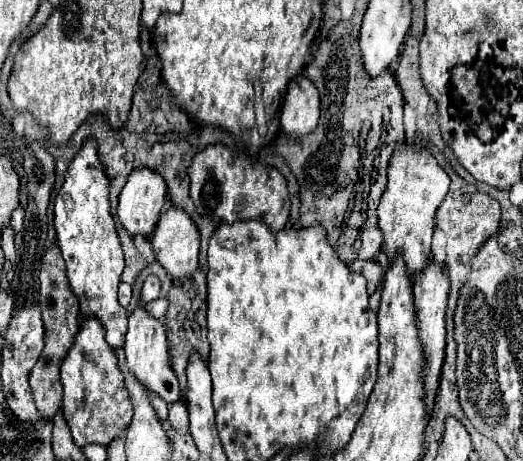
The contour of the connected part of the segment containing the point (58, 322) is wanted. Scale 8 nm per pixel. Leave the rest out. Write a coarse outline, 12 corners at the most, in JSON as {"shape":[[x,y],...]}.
{"shape":[[59,247],[43,255],[45,349],[29,383],[41,419],[61,409],[59,367],[79,333]]}

